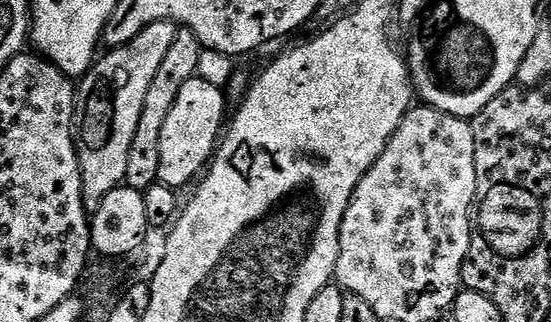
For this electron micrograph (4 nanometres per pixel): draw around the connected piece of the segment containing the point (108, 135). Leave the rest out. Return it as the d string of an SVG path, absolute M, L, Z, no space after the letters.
M154 21L144 27L136 39L119 49L103 52L90 66L90 72L81 78L76 89L73 131L82 172L82 199L87 210L97 209L104 195L116 191L125 182L128 151L132 151L132 139L136 139L144 98L148 96L148 87L152 87L152 79L156 79L156 71L160 71L178 30L179 26L172 21Z

